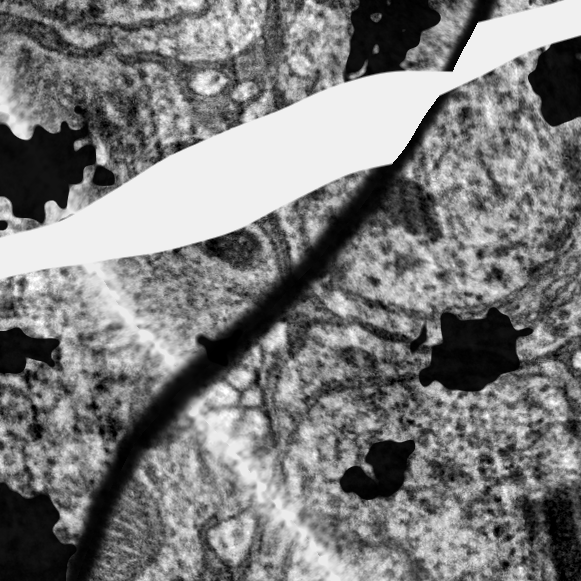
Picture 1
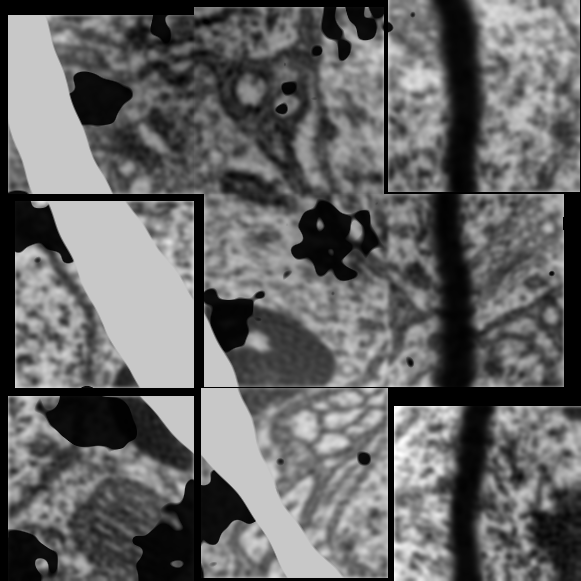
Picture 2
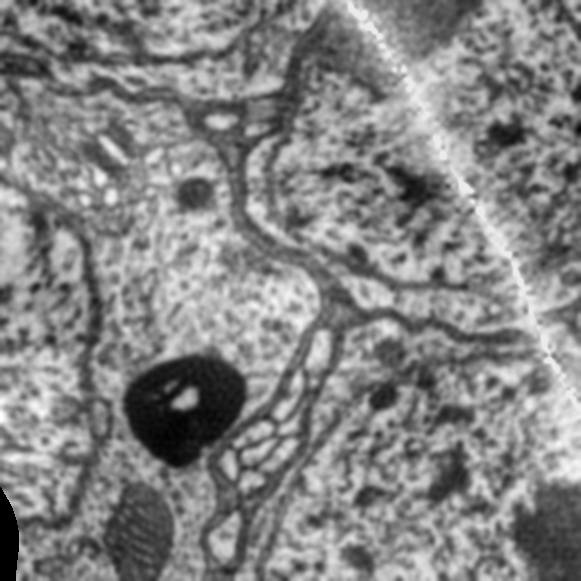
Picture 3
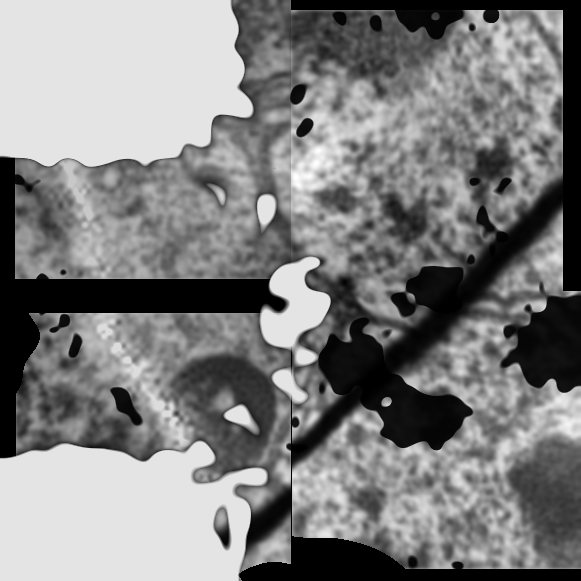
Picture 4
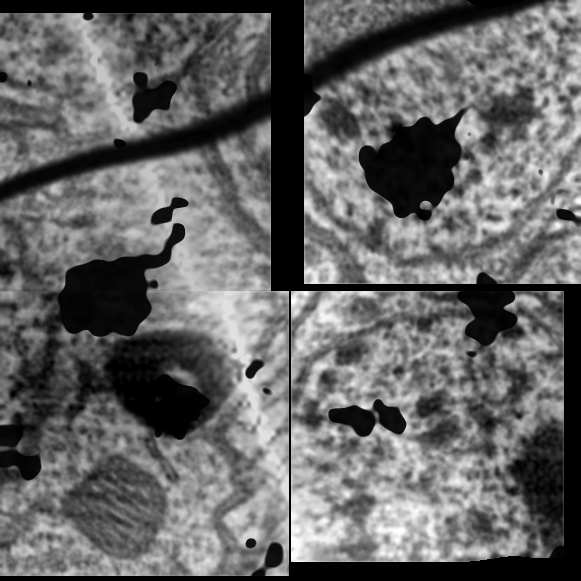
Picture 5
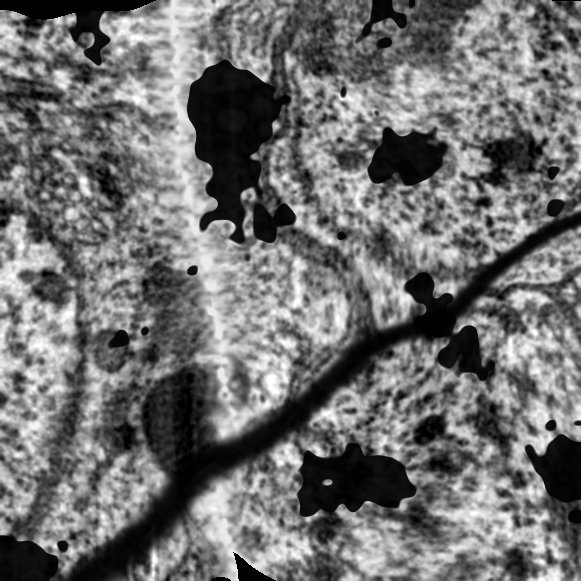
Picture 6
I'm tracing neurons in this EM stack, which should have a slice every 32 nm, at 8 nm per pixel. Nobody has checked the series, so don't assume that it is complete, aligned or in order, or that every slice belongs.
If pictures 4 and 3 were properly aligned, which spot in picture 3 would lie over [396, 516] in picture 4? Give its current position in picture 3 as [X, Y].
[391, 574]

